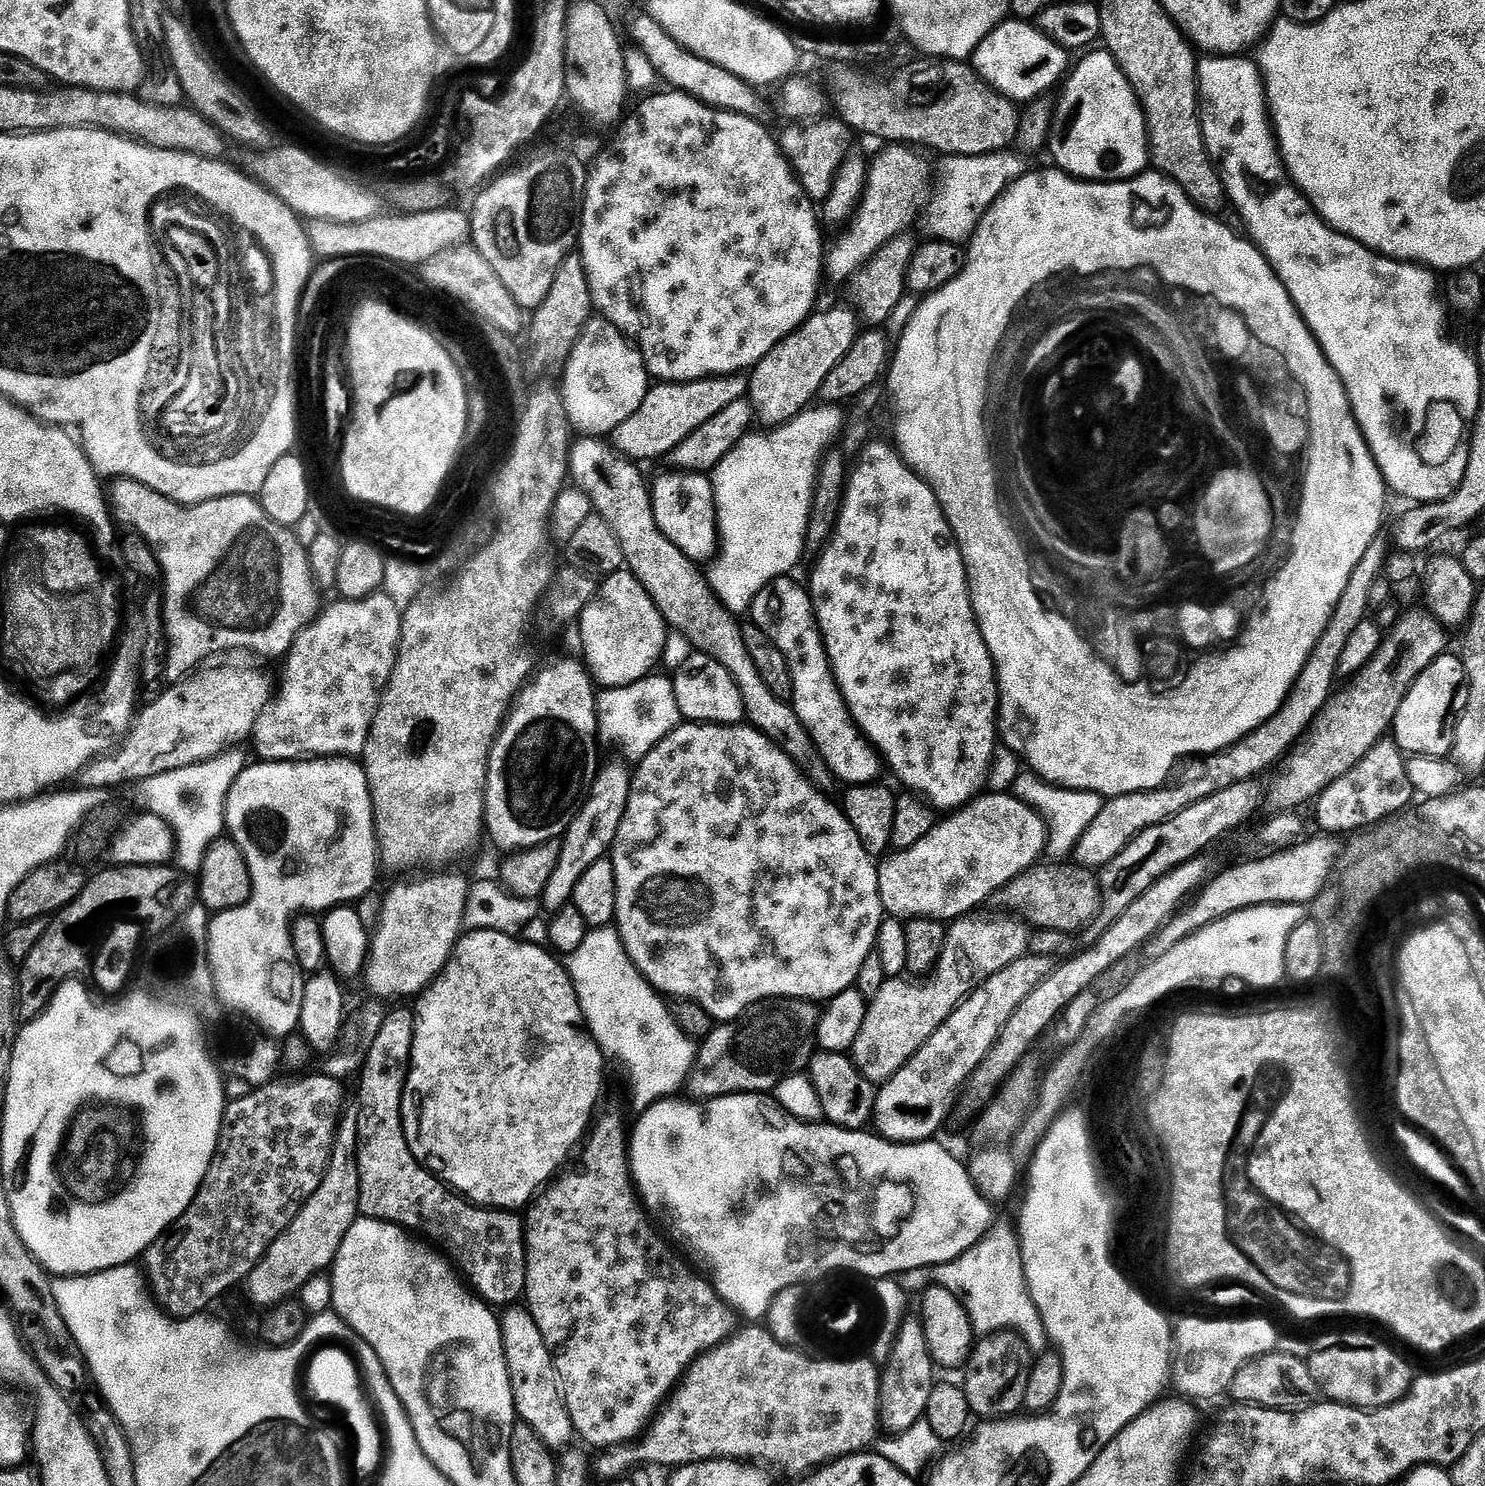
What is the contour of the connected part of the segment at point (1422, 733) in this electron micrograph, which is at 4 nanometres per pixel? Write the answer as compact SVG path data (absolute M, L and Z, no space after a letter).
M1445 654L1430 662L1430 666L1426 666L1426 670L1422 670L1420 677L1408 687L1406 698L1402 706L1398 706L1396 721L1390 729L1401 753L1413 757L1447 757L1452 751L1465 695L1464 661L1459 655Z

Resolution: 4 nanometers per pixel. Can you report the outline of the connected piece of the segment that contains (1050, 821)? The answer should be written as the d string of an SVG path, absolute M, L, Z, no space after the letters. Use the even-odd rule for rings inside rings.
M1035 774L1017 776L1014 795L1042 817L1046 829L1046 852L1052 858L1068 858L1075 853L1076 844L1086 834L1094 818L1098 818L1098 810L1102 810L1105 802L1105 797L1097 792L1077 792L1070 788L1061 788L1041 780Z

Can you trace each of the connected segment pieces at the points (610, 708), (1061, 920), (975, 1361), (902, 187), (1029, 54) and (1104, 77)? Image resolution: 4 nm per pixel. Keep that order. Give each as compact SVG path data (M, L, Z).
M649 674L638 682L621 688L604 688L596 698L596 726L601 741L624 748L628 756L643 757L664 736L679 728L682 717L678 710L678 698L674 686L666 675Z
M1075 862L1048 863L1052 864L1041 863L1039 866L1028 868L1004 889L1010 890L1014 894L1024 892L1026 896L1022 896L1022 898L1026 898L1026 900L1032 898L1032 902L1040 902L1042 912L1040 912L1040 918L1036 918L1031 925L1033 929L1049 928L1052 932L1077 933L1095 916L1097 908L1100 907L1101 895L1097 877L1089 869L1082 868Z
M1003 1330L981 1335L962 1369L962 1387L971 1411L980 1418L1007 1418L1021 1411L1026 1382L1034 1363L1033 1349L1018 1332Z
M888 146L868 169L868 186L864 190L864 199L843 233L844 237L826 254L826 276L832 280L847 282L857 269L872 258L882 246L905 231L904 227L912 220L916 210L916 199L920 196L920 187L924 184L924 168L915 156L915 151L904 146Z
M1008 18L1001 22L976 48L970 63L976 75L1013 102L1031 102L1043 97L1069 71L1069 53L1055 44L1035 23L1024 18Z
M1106 50L1099 51L1089 51L1089 56L1077 68L1075 65L1067 77L1068 86L1060 98L1060 105L1057 103L1054 108L1050 152L1052 148L1059 171L1081 180L1131 180L1150 164L1148 127L1140 109L1140 99L1117 66L1116 59Z

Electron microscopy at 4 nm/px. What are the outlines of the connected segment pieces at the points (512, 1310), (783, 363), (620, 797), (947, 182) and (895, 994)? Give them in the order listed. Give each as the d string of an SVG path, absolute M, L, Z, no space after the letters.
M508 1306L503 1312L499 1317L500 1334L510 1374L510 1386L514 1394L516 1415L523 1423L531 1426L534 1434L538 1434L538 1438L542 1438L542 1442L547 1444L549 1449L563 1449L569 1445L566 1443L573 1440L574 1429L564 1405L564 1397L560 1394L560 1382L556 1368L552 1365L552 1352L546 1346L542 1330L538 1330L527 1307Z
M843 307L832 308L829 312L817 311L809 316L802 327L778 342L778 346L774 346L774 350L770 350L770 354L751 369L746 396L752 401L755 419L760 419L767 426L787 424L819 397L826 374L838 366L858 335L855 311Z
M597 771L596 779L584 801L580 805L572 825L564 833L562 839L562 858L558 858L558 867L555 868L550 882L546 882L546 890L542 897L542 908L545 913L551 914L569 903L574 894L574 886L578 886L578 878L594 866L594 862L605 859L609 855L612 844L618 834L618 826L624 817L628 795L632 789L631 775L624 772Z
M1005 151L990 152L986 156L944 156L941 159L940 169L936 172L936 193L928 204L928 217L924 224L928 227L927 235L938 240L949 240L952 244L967 241L980 225L982 217L988 213L993 202L997 200L1014 180L1025 175L1026 167L1019 160L1021 157L1006 156Z
M961 918L947 929L944 937L944 946L940 950L940 961L934 971L927 977L928 980L920 989L911 988L904 982L886 982L876 996L871 997L866 1022L862 1022L862 1030L858 1030L858 1038L850 1050L852 1062L857 1071L864 1075L871 1084L881 1086L892 1076L898 1074L920 1047L933 1036L939 1028L954 1014L957 1006L980 985L985 984L989 976L998 974L1010 962L1019 956L1025 955L1026 948L1020 945L1016 937L1016 928L1012 924L983 924L976 918Z

